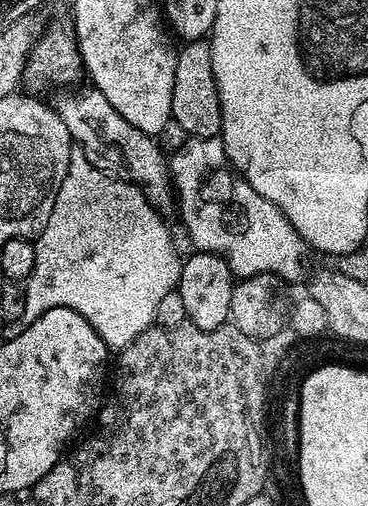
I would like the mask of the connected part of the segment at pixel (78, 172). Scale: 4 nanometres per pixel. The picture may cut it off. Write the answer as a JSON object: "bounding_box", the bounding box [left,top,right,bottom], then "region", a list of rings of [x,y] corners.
{"bounding_box":[24,147,182,351],"region":[[[77,147],[71,148],[68,159],[68,171],[64,175],[64,183],[60,183],[60,191],[56,195],[56,203],[52,207],[52,215],[48,215],[48,223],[42,228],[42,232],[36,238],[36,267],[25,282],[24,288],[34,293],[34,313],[41,315],[48,309],[71,309],[79,313],[91,327],[98,332],[98,337],[114,351],[121,351],[136,335],[140,335],[145,329],[154,325],[156,315],[156,303],[164,299],[164,295],[175,292],[178,284],[178,276],[182,270],[182,261],[174,250],[174,241],[166,230],[163,214],[153,209],[145,195],[139,191],[138,186],[129,181],[119,181],[113,176],[100,172],[84,155],[84,151]]]}

